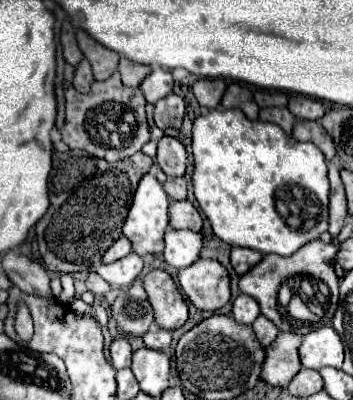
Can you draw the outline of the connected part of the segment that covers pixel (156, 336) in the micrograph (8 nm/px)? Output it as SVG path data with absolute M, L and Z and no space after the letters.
M152 326L144 336L142 336L146 348L152 348L152 350L160 350L160 352L168 352L170 348L170 340L172 340L172 332L168 330L162 330L158 326Z

